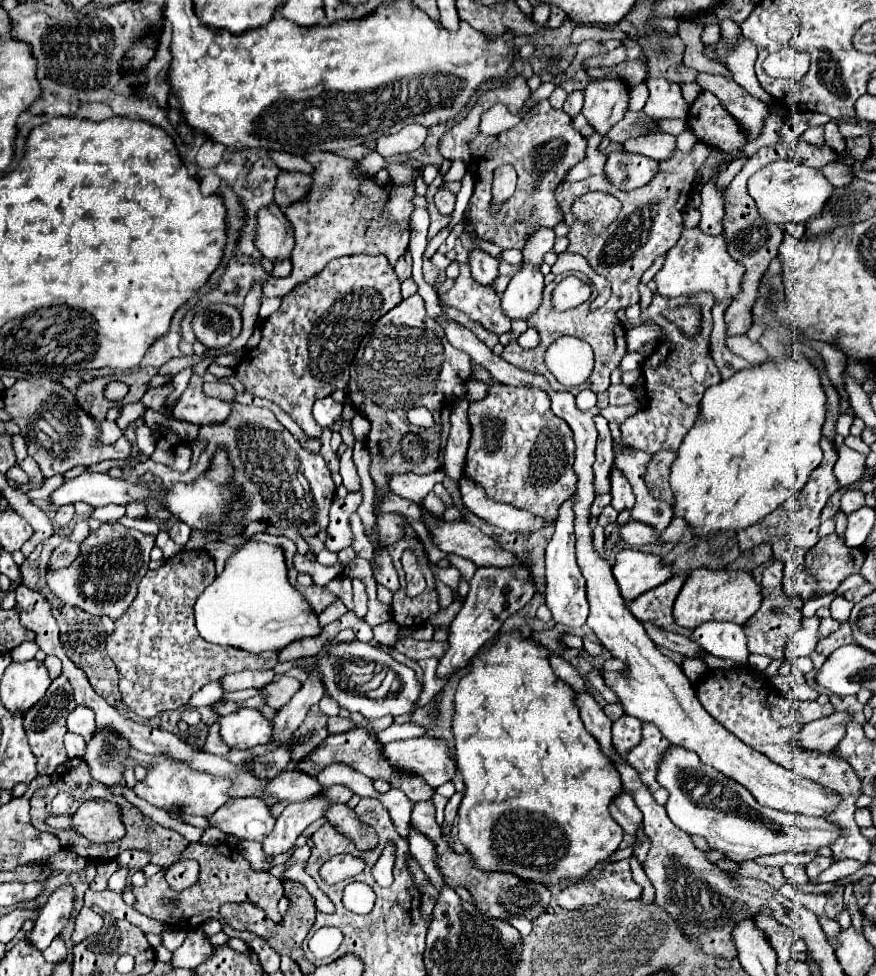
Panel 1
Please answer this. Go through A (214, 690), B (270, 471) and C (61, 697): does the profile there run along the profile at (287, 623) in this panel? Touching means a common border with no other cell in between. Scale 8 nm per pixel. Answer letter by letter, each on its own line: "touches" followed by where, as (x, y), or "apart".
A: apart
B: touches (242, 539)
C: apart

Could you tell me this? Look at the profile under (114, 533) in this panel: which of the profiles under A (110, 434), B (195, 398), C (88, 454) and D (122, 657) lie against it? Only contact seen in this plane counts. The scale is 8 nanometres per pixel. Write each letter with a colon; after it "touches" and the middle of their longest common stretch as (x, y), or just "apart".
A: apart
B: apart
C: apart
D: touches (138, 583)

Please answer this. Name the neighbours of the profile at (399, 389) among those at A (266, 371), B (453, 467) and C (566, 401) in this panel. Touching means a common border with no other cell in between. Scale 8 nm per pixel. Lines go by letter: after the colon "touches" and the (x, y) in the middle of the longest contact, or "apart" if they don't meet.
A: touches (364, 337)
B: touches (448, 433)
C: touches (451, 343)

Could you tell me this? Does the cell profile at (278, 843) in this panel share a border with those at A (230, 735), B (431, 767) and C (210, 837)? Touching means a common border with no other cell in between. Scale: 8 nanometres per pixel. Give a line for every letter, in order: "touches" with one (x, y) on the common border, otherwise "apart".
A: apart
B: apart
C: apart

